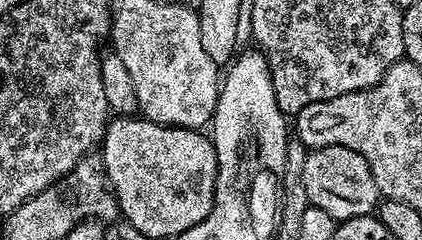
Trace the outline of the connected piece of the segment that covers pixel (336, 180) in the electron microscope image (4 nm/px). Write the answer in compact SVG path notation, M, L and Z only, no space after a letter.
M328 145L307 150L304 161L304 193L308 193L311 207L324 209L324 213L328 213L328 217L336 221L355 219L361 215L374 215L380 202L380 192L372 177L372 169L368 169L368 161L364 161L360 153L344 145Z

